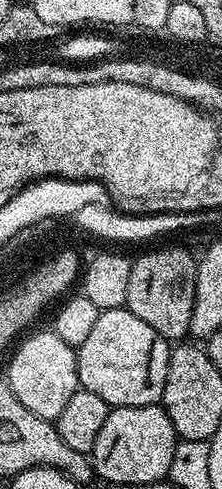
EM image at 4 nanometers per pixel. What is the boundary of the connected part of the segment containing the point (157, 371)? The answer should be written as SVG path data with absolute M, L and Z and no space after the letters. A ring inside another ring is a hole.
M126 307L103 311L84 345L76 348L81 386L96 397L104 397L111 408L153 407L162 397L171 350L165 337Z

